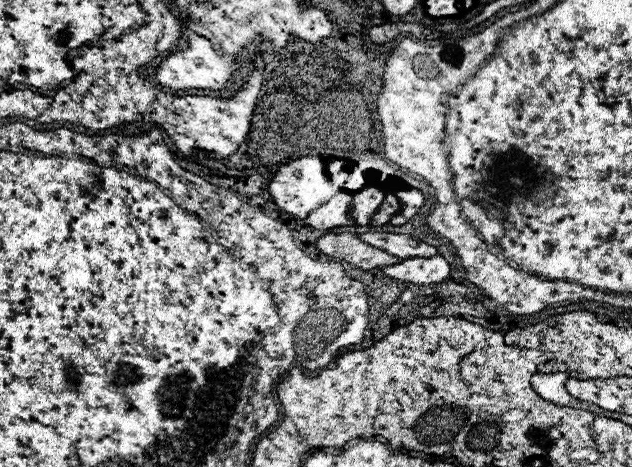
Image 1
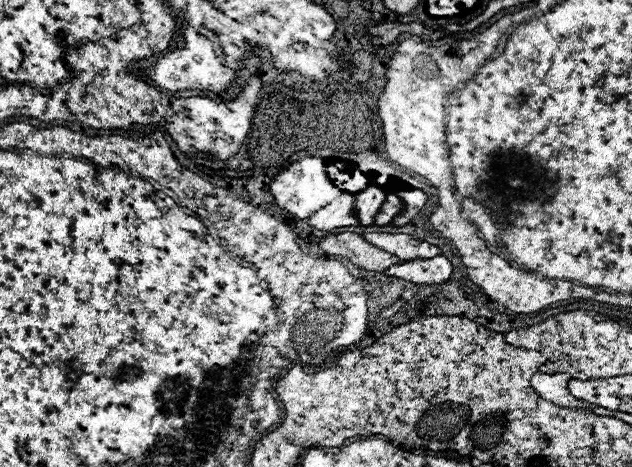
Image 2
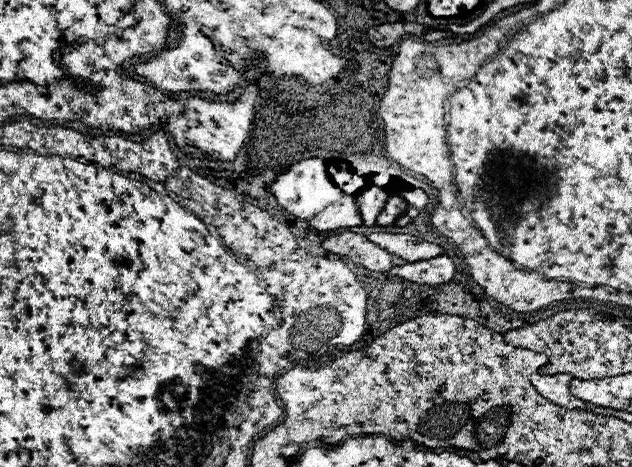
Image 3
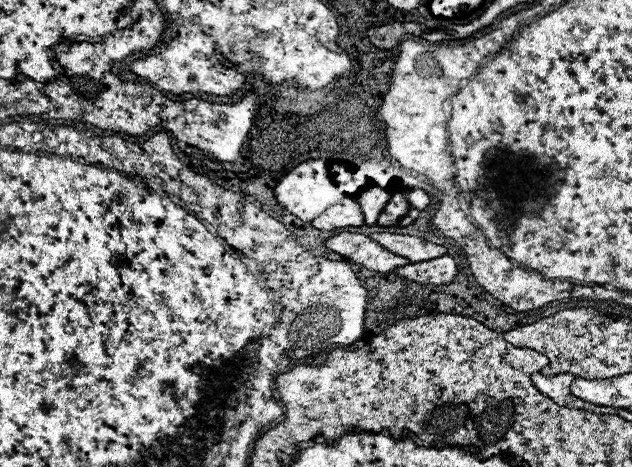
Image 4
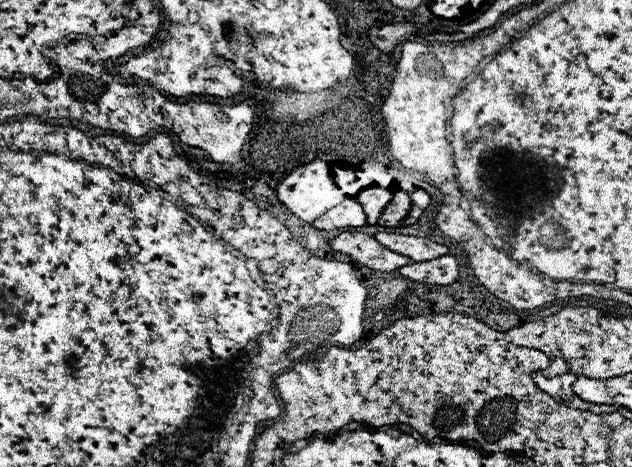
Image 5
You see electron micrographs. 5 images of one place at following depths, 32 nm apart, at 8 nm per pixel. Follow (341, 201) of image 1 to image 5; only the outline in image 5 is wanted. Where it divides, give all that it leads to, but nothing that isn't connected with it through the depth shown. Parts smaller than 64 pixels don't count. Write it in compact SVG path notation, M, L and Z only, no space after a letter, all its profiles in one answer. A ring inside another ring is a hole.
M344 198L338 206L330 208L318 220L312 222L312 226L318 230L336 230L344 226L364 226L364 224L366 224L364 210L354 198Z

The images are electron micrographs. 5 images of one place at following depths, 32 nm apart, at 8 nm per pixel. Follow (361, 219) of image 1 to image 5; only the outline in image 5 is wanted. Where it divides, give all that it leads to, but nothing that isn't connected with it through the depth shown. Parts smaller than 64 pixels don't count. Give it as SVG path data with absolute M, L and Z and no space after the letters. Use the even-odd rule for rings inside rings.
M380 186L366 188L356 196L356 200L362 204L362 210L366 214L366 224L374 226L378 222L378 216L382 214L382 208L386 208L386 204L390 202L390 196L392 192Z

